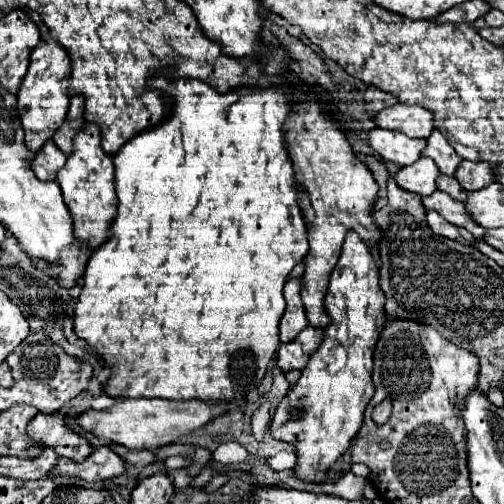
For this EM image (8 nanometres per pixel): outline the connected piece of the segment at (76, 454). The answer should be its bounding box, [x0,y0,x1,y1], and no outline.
[28,411,92,461]

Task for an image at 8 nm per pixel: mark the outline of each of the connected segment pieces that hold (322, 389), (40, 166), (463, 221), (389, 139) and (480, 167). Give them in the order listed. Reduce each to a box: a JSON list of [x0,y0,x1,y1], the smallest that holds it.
[[272,231,386,483],[32,139,66,181],[422,191,484,241],[370,127,426,167],[454,161,496,191]]

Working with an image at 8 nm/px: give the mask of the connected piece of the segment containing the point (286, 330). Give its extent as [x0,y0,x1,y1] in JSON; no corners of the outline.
[280,277,306,341]

